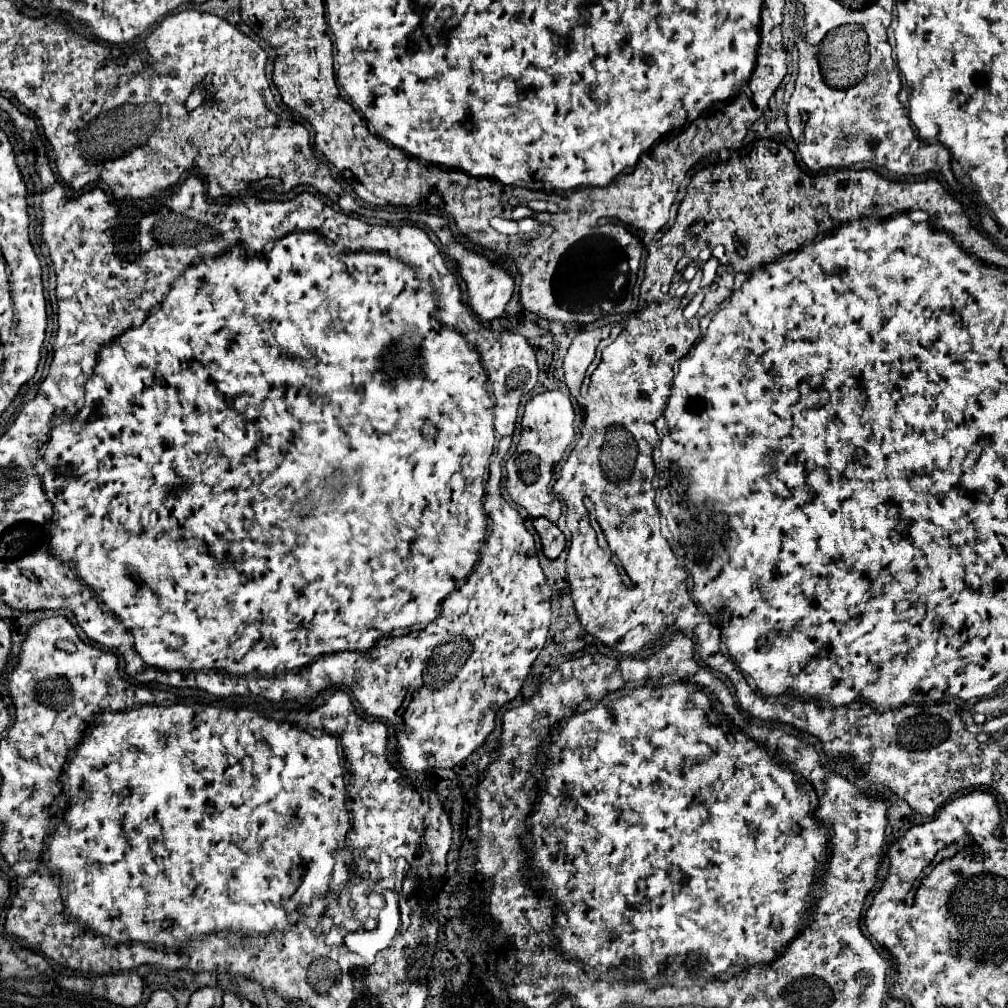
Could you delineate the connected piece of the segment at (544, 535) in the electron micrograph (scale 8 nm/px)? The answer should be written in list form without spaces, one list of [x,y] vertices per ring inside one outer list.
[[[537,518],[535,520],[535,530],[541,536],[543,554],[549,560],[555,560],[565,550],[565,536],[563,536],[563,532],[553,522],[549,522],[547,518]]]

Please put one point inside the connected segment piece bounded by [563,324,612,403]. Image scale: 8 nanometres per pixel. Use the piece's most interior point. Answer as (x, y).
(581, 353)

